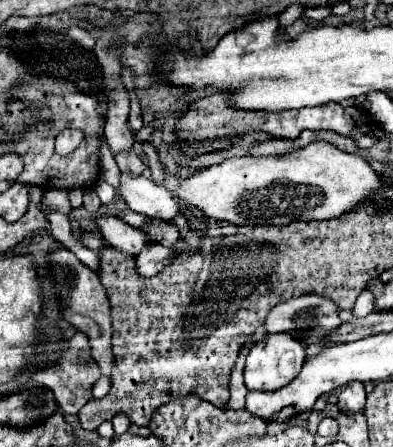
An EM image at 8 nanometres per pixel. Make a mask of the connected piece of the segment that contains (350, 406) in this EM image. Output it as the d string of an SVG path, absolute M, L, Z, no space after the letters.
M350 381L342 387L342 393L338 395L338 409L342 409L342 413L358 413L364 409L364 403L366 393L360 381Z

